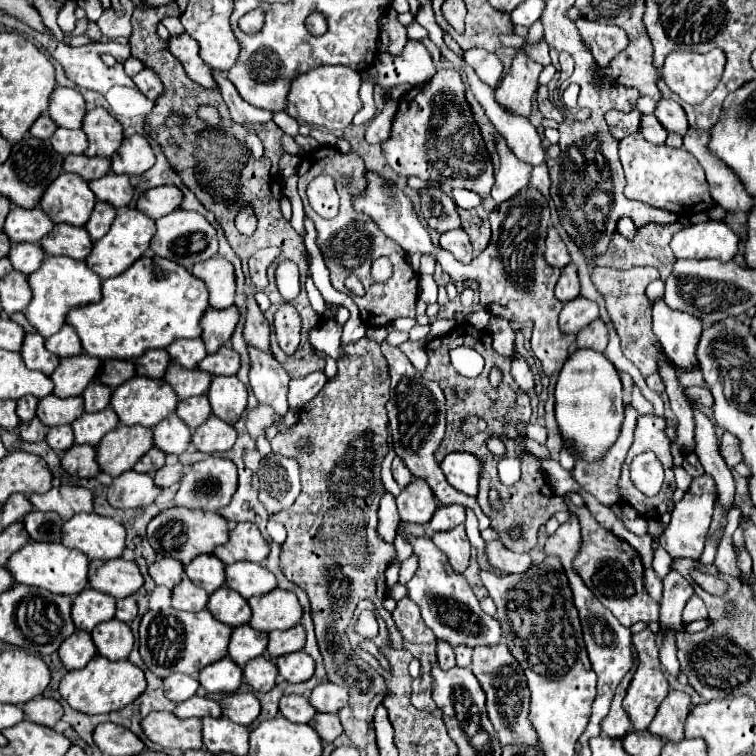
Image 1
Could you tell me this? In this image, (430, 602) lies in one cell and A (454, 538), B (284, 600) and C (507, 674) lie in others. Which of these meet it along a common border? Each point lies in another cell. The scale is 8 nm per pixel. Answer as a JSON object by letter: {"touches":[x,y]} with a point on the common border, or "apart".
{"A":{"touches":[445,556]},"B":"apart","C":{"touches":[488,645]}}

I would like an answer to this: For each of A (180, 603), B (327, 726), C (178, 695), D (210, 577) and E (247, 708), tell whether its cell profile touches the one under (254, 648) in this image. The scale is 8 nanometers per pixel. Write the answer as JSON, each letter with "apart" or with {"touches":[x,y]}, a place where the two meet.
{"A":"apart","B":"apart","C":"apart","D":"apart","E":"apart"}

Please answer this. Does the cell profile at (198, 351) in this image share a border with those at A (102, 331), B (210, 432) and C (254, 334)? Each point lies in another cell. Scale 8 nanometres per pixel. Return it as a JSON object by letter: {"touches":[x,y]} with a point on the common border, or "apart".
{"A":{"touches":[182,338]},"B":"apart","C":"apart"}

